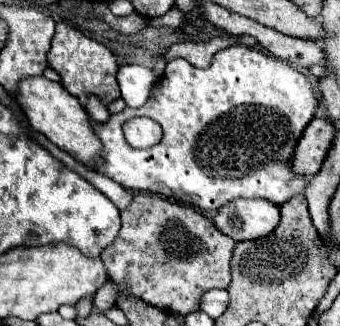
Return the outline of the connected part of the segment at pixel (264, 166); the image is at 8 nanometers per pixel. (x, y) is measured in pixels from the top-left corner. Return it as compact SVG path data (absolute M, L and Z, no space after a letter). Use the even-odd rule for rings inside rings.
M229 46L219 50L207 68L197 68L185 58L173 58L163 76L153 88L153 98L141 108L125 108L109 118L109 122L91 122L95 134L103 142L105 164L101 174L119 182L123 188L153 192L165 198L173 198L181 204L189 204L201 210L219 210L237 198L265 198L277 206L297 194L305 194L307 178L295 176L289 168L293 146L303 134L305 126L313 120L317 110L317 94L307 78L291 64L277 60L275 56L249 50L245 46ZM135 116L149 116L163 128L159 144L147 150L131 148L123 136L123 124Z

